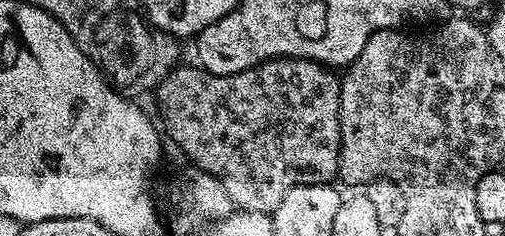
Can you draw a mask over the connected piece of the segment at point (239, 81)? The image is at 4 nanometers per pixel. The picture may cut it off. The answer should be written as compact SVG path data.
M282 58L280 60L264 60L262 64L256 64L247 70L243 70L239 74L231 74L230 76L216 76L215 74L206 72L205 69L200 66L192 66L193 68L181 67L182 66L174 67L172 72L168 72L155 89L155 97L157 96L158 102L161 103L161 116L165 119L166 129L164 128L164 131L167 133L167 136L167 131L169 131L170 138L181 147L181 152L187 159L189 159L188 163L190 165L200 168L201 171L206 172L207 174L211 174L221 183L223 190L225 190L229 195L229 200L233 203L234 209L242 212L267 212L271 214L275 209L277 209L279 202L283 202L283 194L287 194L287 190L291 190L300 184L327 184L338 175L337 167L341 161L341 80L336 71L330 70L324 64L317 63L316 60L291 60L288 58Z

